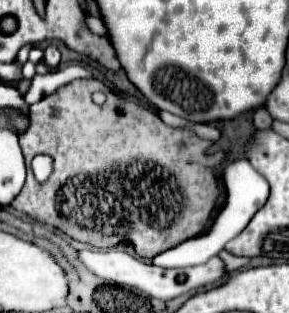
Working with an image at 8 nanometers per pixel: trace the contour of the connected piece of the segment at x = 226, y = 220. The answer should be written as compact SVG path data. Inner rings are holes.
M236 159L236 161L226 163L224 169L222 169L222 181L224 181L224 187L226 187L226 201L224 201L222 209L218 211L218 215L214 217L214 223L208 229L208 233L186 239L184 243L160 253L158 257L152 259L154 265L160 265L160 267L192 267L192 265L200 265L200 263L208 261L210 257L216 257L224 249L224 245L248 225L248 221L254 217L254 213L268 199L266 179L246 159Z

